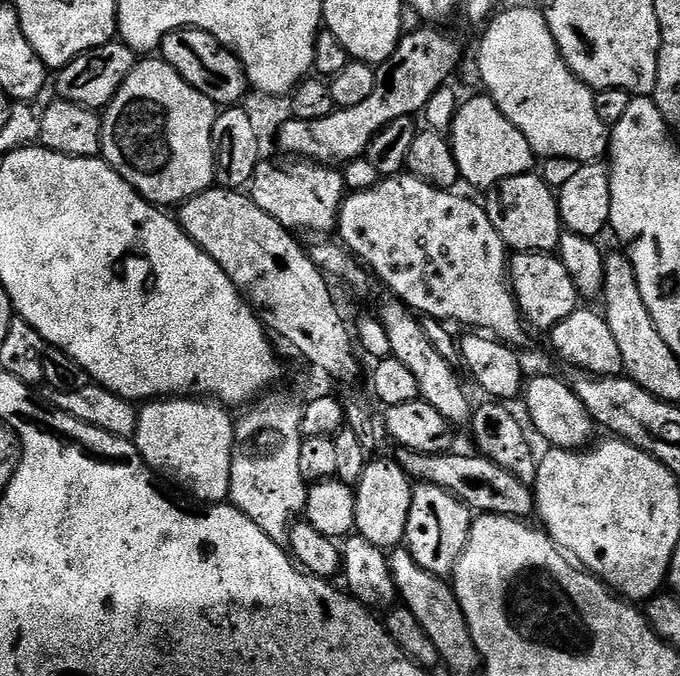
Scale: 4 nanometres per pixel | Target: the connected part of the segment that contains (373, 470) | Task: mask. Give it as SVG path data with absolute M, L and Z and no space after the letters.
M369 459L359 484L355 485L356 493L356 532L366 542L385 550L395 550L404 544L406 522L410 514L413 481L402 470L395 459Z

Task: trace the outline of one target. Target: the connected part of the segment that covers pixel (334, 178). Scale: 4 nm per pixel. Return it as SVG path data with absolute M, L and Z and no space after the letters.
M264 158L252 175L250 195L259 208L266 210L270 218L282 222L284 228L328 232L337 227L346 189L344 177L337 169L311 162L297 162L292 158L284 158L281 164L271 164L268 158Z

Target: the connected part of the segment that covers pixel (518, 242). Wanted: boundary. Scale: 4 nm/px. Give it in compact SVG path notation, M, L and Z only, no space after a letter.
M535 171L506 178L487 189L488 201L483 201L484 212L494 222L494 230L504 245L513 253L546 252L555 253L560 246L560 211L556 201L557 193Z

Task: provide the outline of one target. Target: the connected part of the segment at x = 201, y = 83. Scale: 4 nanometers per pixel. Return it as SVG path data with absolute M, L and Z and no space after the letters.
M176 28L168 32L158 41L159 55L170 67L194 86L206 98L210 98L217 106L236 106L241 103L244 91L249 91L248 75L244 72L242 62L228 48L223 48L210 34L201 28Z

